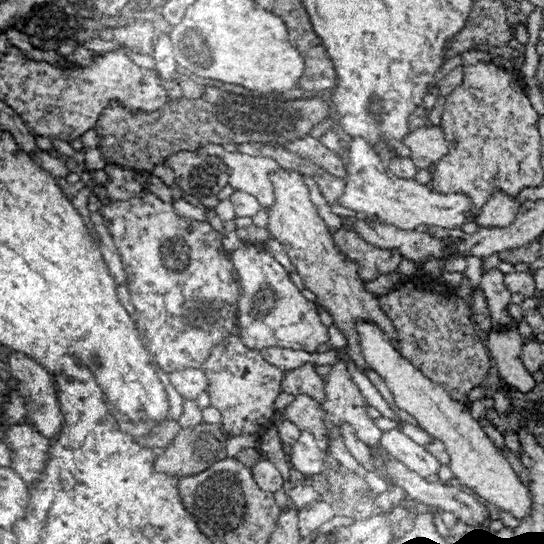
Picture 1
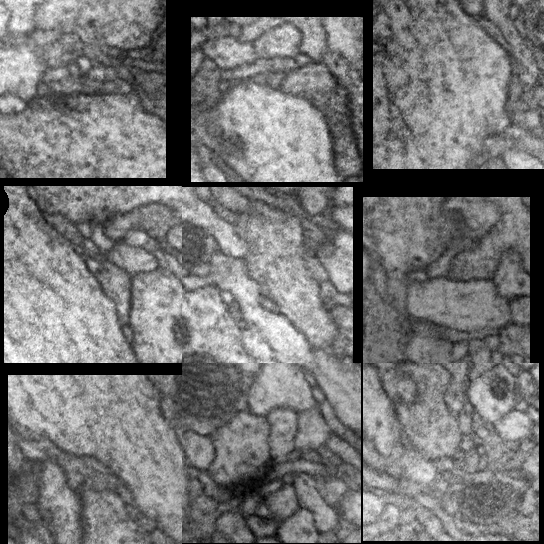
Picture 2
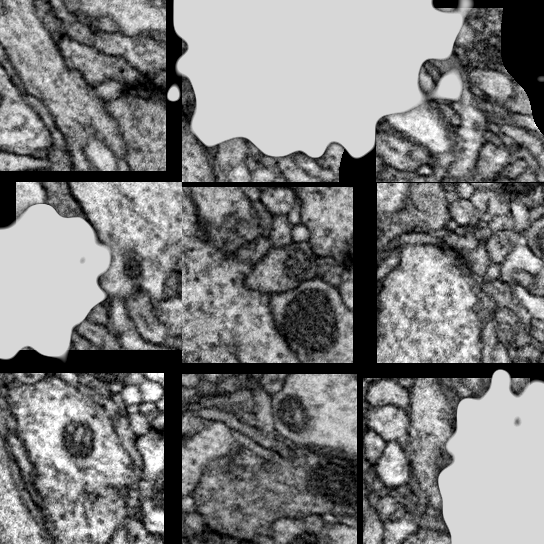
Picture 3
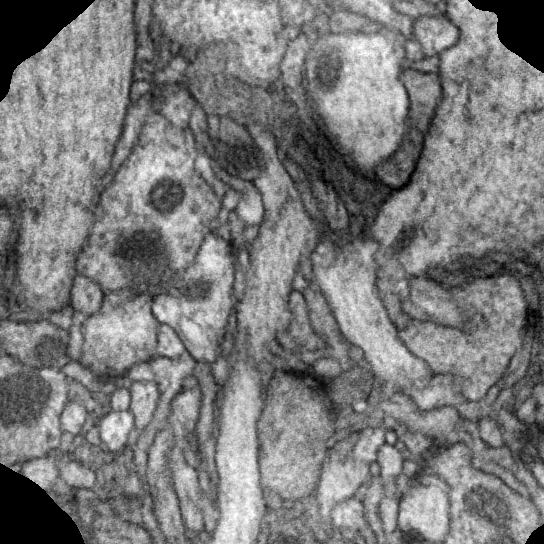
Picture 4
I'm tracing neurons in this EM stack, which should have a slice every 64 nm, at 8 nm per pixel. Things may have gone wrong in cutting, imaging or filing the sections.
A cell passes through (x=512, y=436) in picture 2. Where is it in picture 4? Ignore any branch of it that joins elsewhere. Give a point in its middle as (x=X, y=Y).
(x=350, y=515)

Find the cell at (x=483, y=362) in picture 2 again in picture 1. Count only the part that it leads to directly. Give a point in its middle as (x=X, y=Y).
(x=498, y=299)

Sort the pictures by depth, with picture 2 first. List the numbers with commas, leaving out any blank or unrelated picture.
2, 4, 1, 3

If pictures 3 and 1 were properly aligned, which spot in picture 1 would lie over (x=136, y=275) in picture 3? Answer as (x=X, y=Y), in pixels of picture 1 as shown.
(x=378, y=109)

